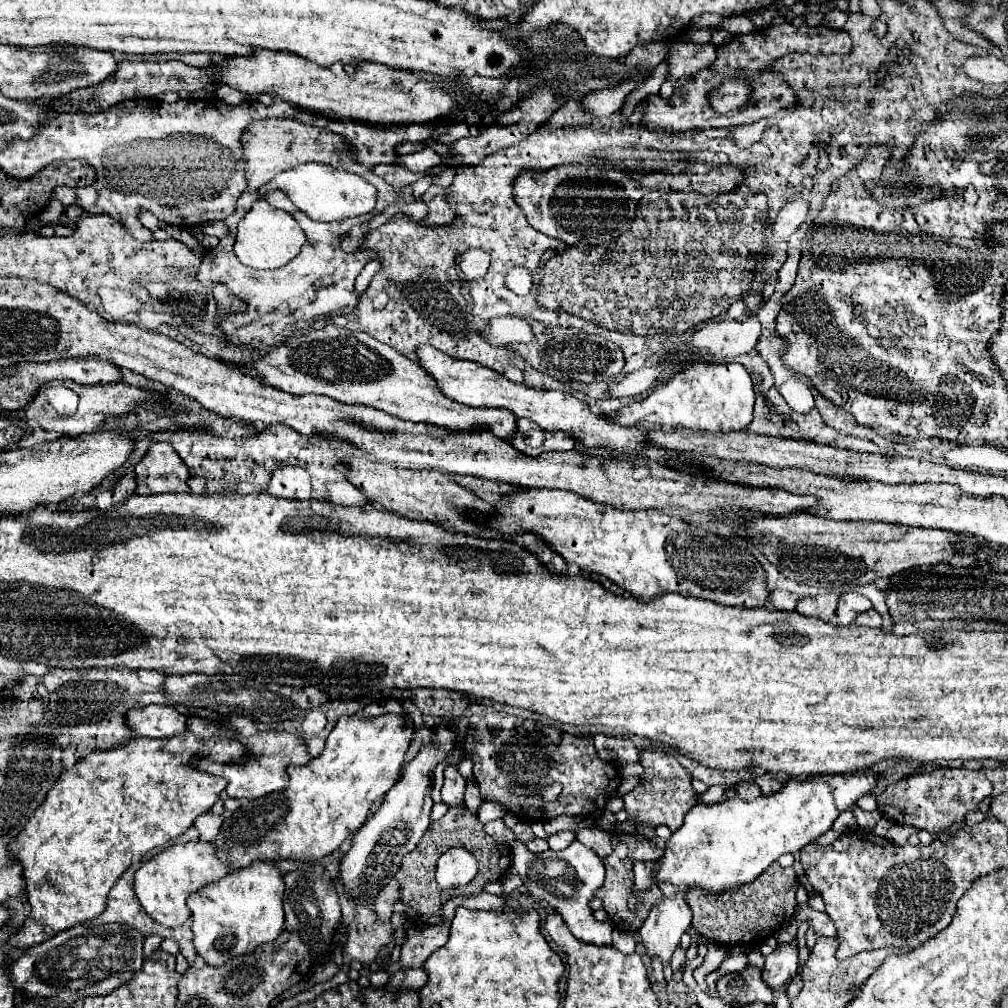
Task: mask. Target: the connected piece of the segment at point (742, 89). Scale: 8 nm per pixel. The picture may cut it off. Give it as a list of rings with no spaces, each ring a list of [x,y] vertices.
[[[729,80],[729,82],[721,84],[717,90],[713,90],[711,102],[713,102],[713,108],[723,114],[723,112],[745,106],[749,100],[749,94],[751,94],[751,82]]]

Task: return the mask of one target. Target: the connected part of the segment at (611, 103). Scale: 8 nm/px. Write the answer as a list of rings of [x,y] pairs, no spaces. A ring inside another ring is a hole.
[[[635,78],[631,82],[625,82],[625,84],[617,86],[617,88],[605,88],[605,90],[591,92],[583,100],[583,106],[593,116],[609,116],[609,114],[613,114],[615,110],[619,110],[623,106],[625,96],[635,88],[637,82],[641,82],[641,80]]]

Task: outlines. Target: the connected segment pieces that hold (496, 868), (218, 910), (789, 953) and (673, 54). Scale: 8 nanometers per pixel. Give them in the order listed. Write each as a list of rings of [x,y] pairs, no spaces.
[[[465,804],[451,806],[439,822],[431,822],[429,830],[423,834],[417,848],[413,852],[405,854],[405,858],[401,860],[401,866],[395,874],[395,878],[401,884],[401,900],[405,904],[405,914],[415,924],[427,924],[429,926],[429,924],[439,924],[441,922],[441,908],[443,908],[445,900],[449,900],[455,892],[439,888],[439,884],[435,880],[435,864],[437,864],[437,860],[443,852],[447,852],[449,848],[455,848],[455,846],[466,848],[478,861],[479,871],[473,881],[468,884],[472,885],[472,895],[474,896],[483,890],[483,886],[487,882],[495,882],[502,878],[505,870],[511,866],[511,848],[507,844],[495,842],[485,832],[479,818],[473,812],[469,812]]]
[[[253,862],[251,866],[231,872],[207,886],[203,886],[201,890],[193,892],[187,898],[187,906],[193,912],[193,934],[195,934],[195,952],[201,954],[205,958],[205,962],[209,966],[221,966],[225,964],[231,956],[239,956],[239,954],[247,954],[249,950],[255,950],[259,944],[265,942],[273,942],[281,930],[283,930],[283,876],[281,870],[277,868],[277,864],[269,864],[269,862]]]
[[[797,938],[787,944],[779,944],[765,962],[763,968],[763,982],[777,990],[787,984],[799,970],[799,942]]]
[[[689,42],[689,44],[671,44],[669,48],[669,74],[679,80],[685,74],[691,76],[707,66],[711,66],[717,58],[717,48],[713,44],[697,44],[697,42]]]

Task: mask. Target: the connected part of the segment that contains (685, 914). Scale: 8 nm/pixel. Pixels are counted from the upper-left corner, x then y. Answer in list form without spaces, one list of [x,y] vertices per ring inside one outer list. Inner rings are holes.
[[[677,892],[673,898],[661,898],[643,922],[643,946],[647,956],[659,956],[663,964],[673,956],[681,934],[691,926],[691,908],[685,892]]]

